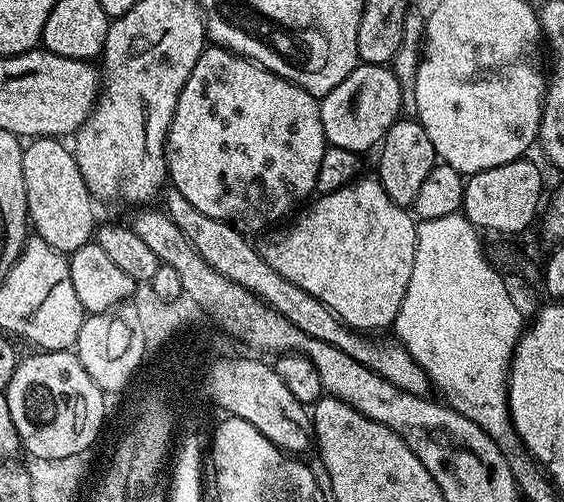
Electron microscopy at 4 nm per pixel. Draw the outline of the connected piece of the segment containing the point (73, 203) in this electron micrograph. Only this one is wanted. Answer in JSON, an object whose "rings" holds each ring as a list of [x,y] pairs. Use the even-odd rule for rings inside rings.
{"rings":[[[58,138],[31,139],[22,150],[22,169],[26,214],[33,231],[57,252],[69,254],[91,243],[96,232],[96,201],[84,182],[84,174],[80,174],[73,151],[62,144],[65,143]]]}

